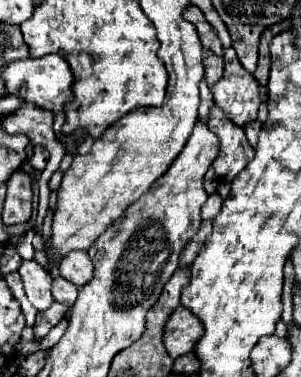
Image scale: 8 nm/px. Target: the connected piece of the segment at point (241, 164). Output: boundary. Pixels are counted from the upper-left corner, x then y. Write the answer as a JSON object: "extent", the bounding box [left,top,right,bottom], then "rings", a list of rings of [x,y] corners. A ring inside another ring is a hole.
{"extent":[208,111,254,181],"rings":[[[210,111],[208,127],[220,139],[220,155],[212,163],[212,169],[216,171],[218,179],[232,181],[238,175],[238,171],[242,171],[250,163],[250,157],[254,157],[254,149],[250,147],[244,129],[234,125],[222,113],[216,115]]]}

